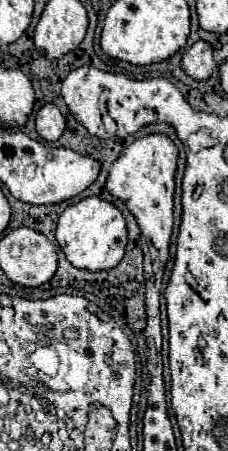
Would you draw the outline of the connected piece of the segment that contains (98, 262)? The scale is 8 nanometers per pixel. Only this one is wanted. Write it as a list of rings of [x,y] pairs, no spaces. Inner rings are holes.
[[[86,197],[64,209],[58,219],[56,241],[60,243],[60,249],[74,267],[88,271],[112,269],[122,261],[126,251],[126,219],[122,211],[110,201],[104,201],[100,197]]]

